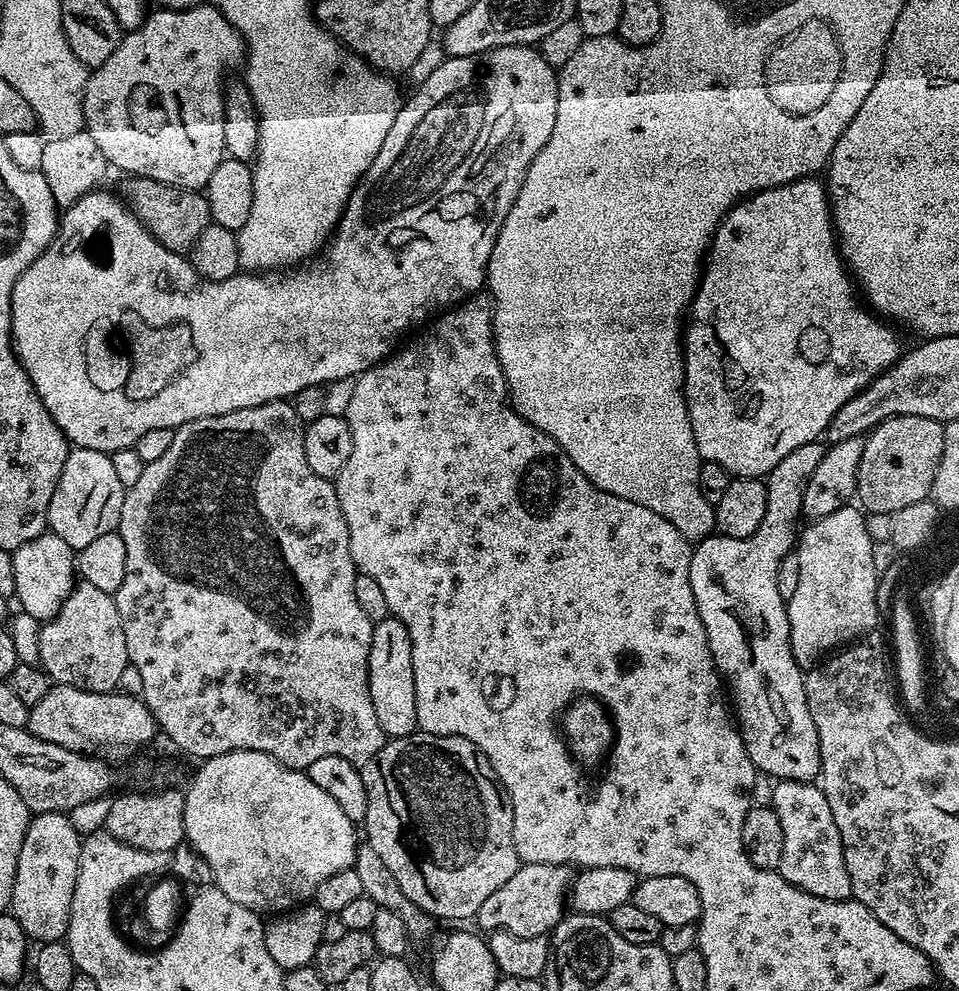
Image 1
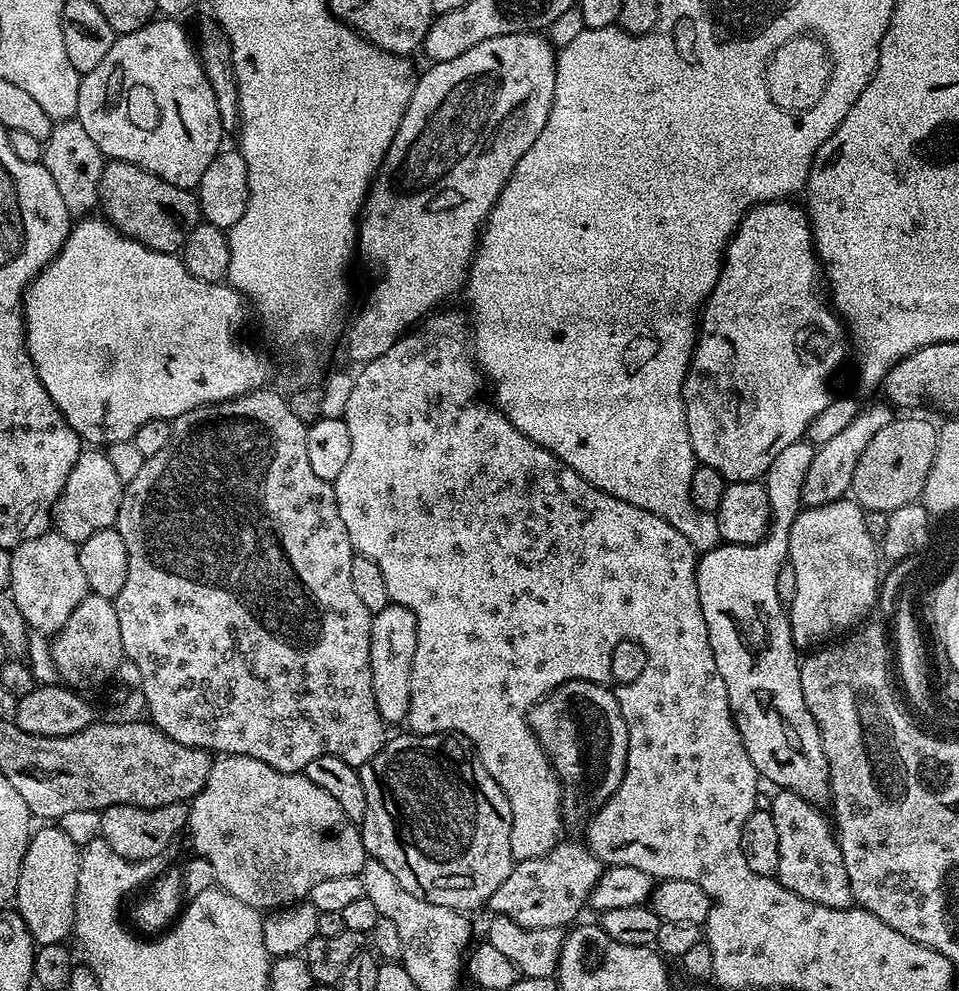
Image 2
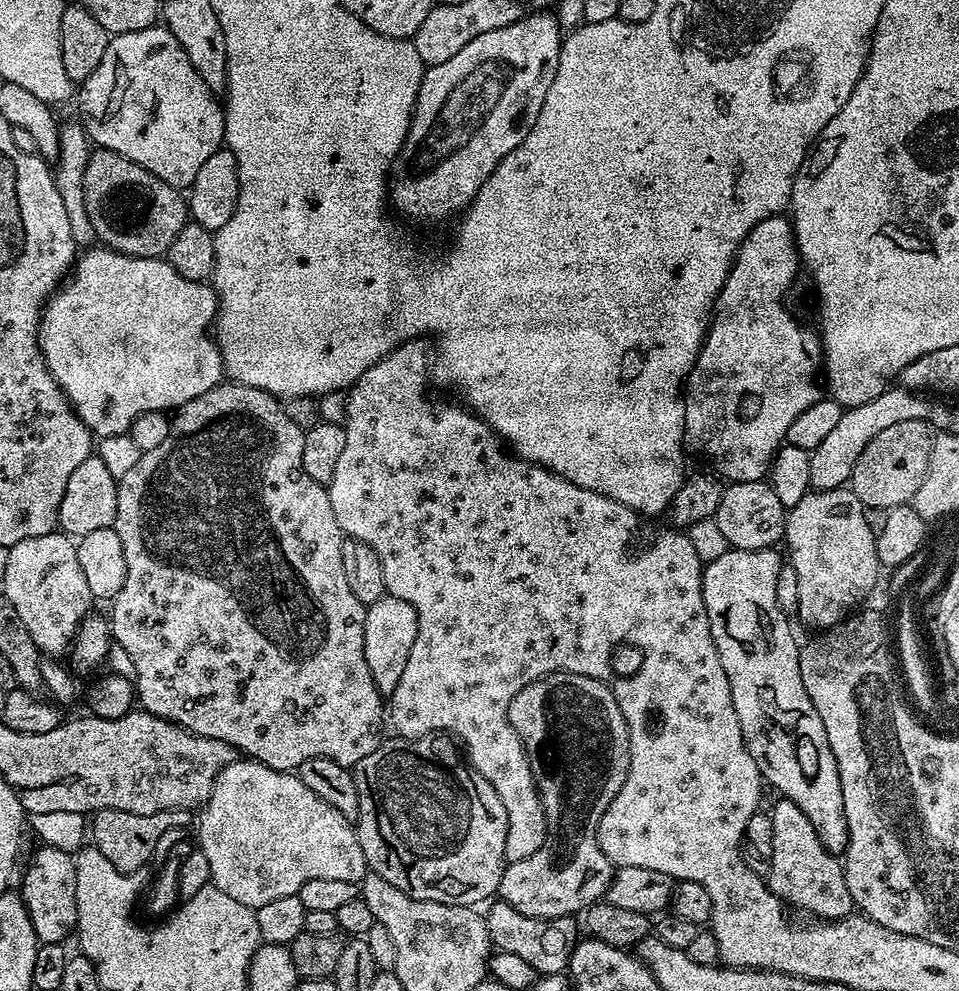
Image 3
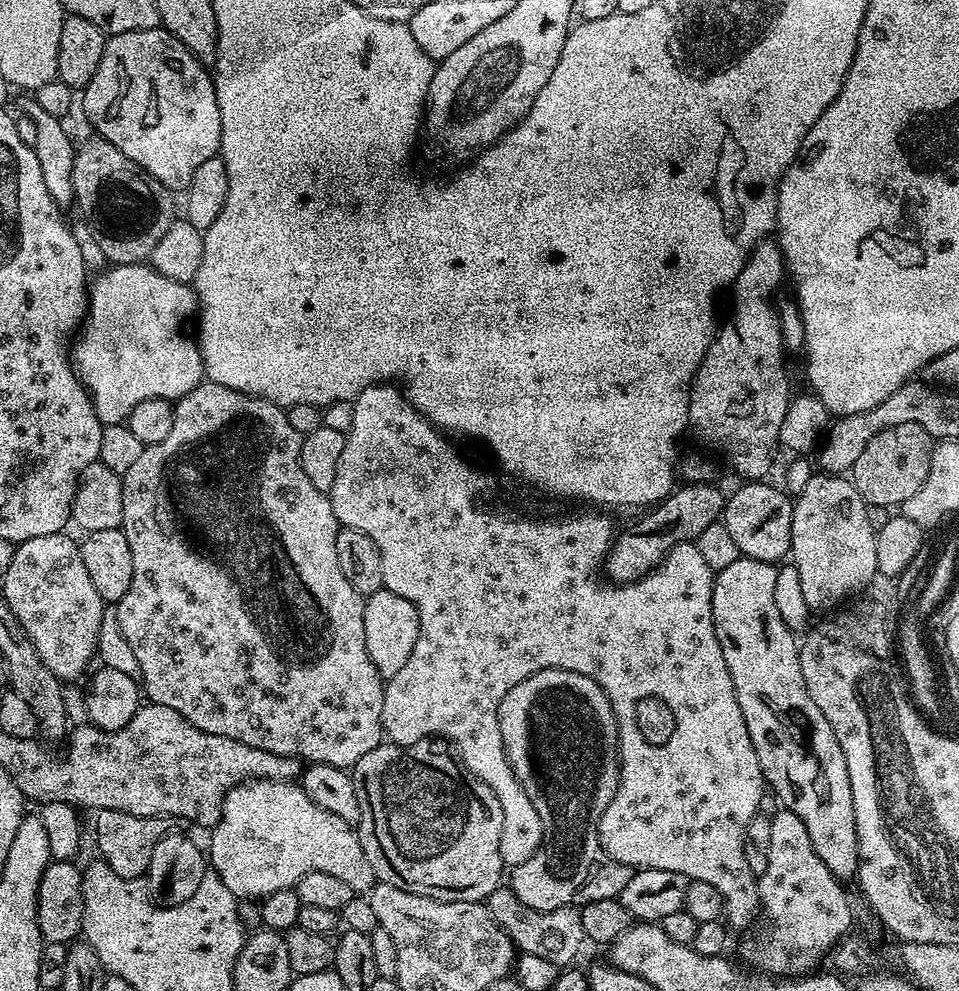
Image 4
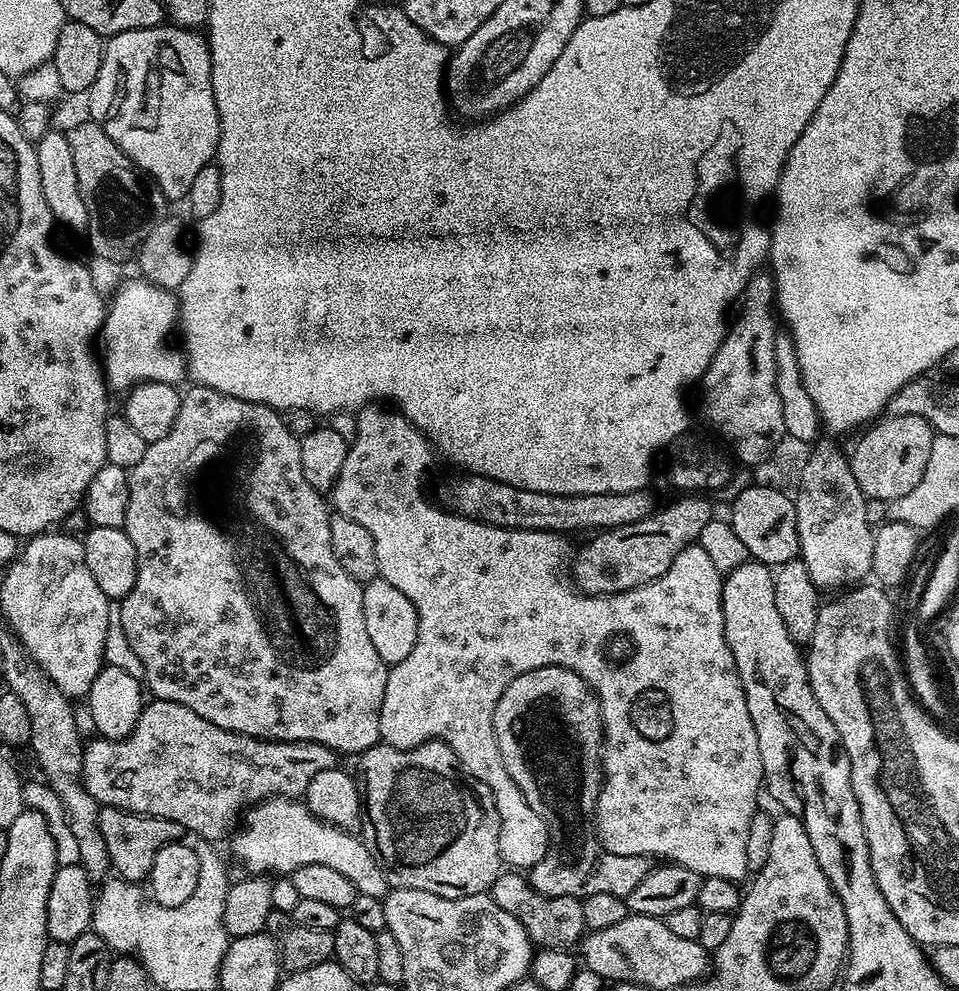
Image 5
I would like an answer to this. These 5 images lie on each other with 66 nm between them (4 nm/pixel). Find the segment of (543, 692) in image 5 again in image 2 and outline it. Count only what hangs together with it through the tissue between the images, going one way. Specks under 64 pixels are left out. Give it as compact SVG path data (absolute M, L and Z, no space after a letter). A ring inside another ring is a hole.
M568 680L553 692L547 692L528 714L528 727L548 755L548 761L552 763L560 781L560 809L565 825L584 824L591 816L593 819L600 805L612 797L614 790L618 790L624 777L624 767L628 764L626 718L622 718L619 695L610 689L611 687L596 684L593 680ZM568 840L565 844L564 841L557 842L538 858L513 863L506 882L502 882L502 886L498 886L488 899L487 911L510 918L518 922L518 926L527 928L564 928L586 908L588 896L604 870L605 865L600 863L600 857L593 849L591 852L576 840Z

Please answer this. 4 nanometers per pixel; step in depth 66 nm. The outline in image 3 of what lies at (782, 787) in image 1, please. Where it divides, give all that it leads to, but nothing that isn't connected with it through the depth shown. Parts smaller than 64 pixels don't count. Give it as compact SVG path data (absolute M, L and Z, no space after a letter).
M780 798L771 814L774 826L774 858L770 858L770 870L766 883L770 891L785 905L809 912L809 917L821 921L840 920L853 911L850 890L846 890L843 863L818 838L810 818L794 806L794 802Z

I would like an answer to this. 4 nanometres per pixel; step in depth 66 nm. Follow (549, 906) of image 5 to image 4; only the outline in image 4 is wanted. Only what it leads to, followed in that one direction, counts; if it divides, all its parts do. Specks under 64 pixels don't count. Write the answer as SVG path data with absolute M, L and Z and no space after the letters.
M508 886L494 889L486 903L490 914L502 925L505 934L520 952L536 954L538 958L546 958L546 962L554 962L558 966L568 966L575 961L572 959L579 954L580 947L586 944L579 907L565 906L545 912L532 910L526 902L520 902L518 894L514 894Z

